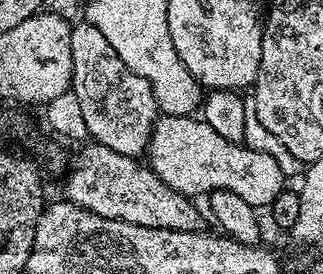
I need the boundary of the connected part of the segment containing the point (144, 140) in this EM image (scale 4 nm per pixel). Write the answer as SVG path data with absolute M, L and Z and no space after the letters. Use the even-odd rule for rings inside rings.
M79 20L79 23L75 22L71 27L70 46L74 72L71 79L72 92L79 100L87 133L96 143L116 150L119 154L139 158L150 149L152 132L160 115L156 96L151 83L126 66L115 50L114 41L100 28L102 27L98 23L86 20Z

